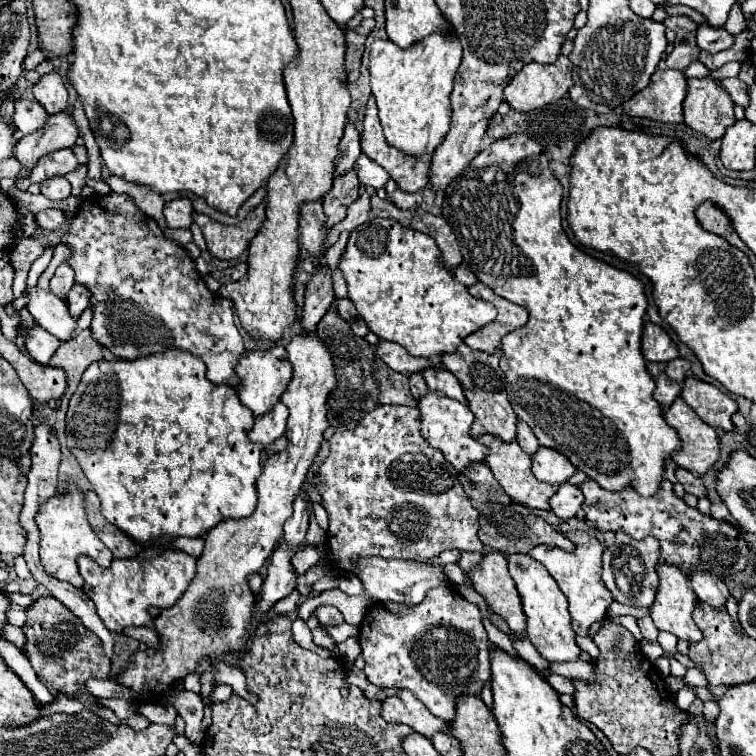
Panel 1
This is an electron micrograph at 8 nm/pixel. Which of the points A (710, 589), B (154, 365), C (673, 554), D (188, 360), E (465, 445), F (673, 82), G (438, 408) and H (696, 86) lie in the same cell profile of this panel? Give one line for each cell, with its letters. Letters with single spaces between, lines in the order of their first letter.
A
B D
C
E G
F
H

